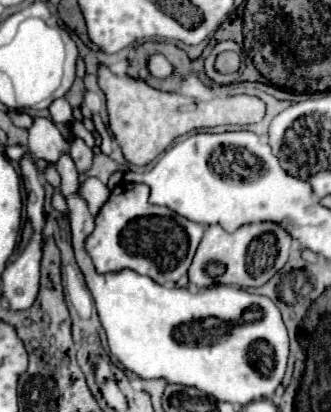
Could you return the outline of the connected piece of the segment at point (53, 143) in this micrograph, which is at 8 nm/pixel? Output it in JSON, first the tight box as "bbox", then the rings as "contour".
{"bbox":[28,118,70,164],"contour":[[[34,118],[34,124],[28,128],[28,134],[28,152],[40,160],[56,164],[60,154],[68,154],[70,150],[70,142],[48,118]]]}

